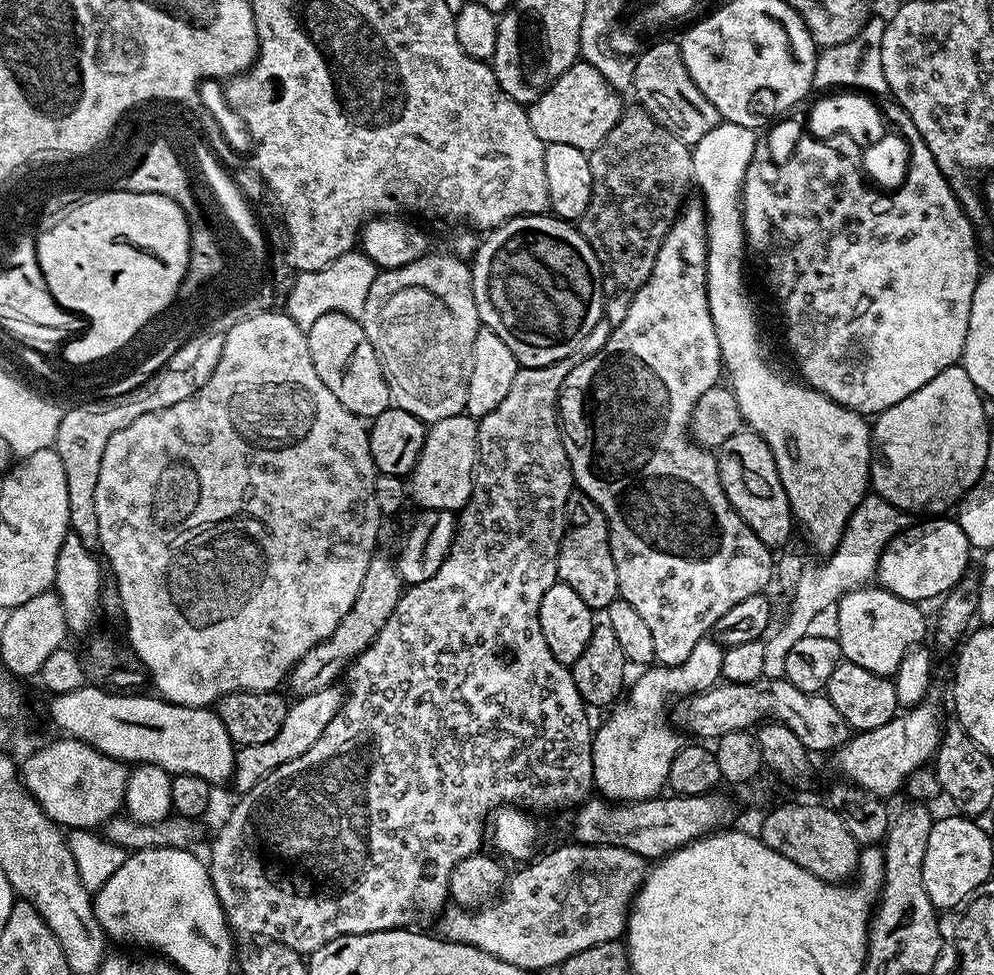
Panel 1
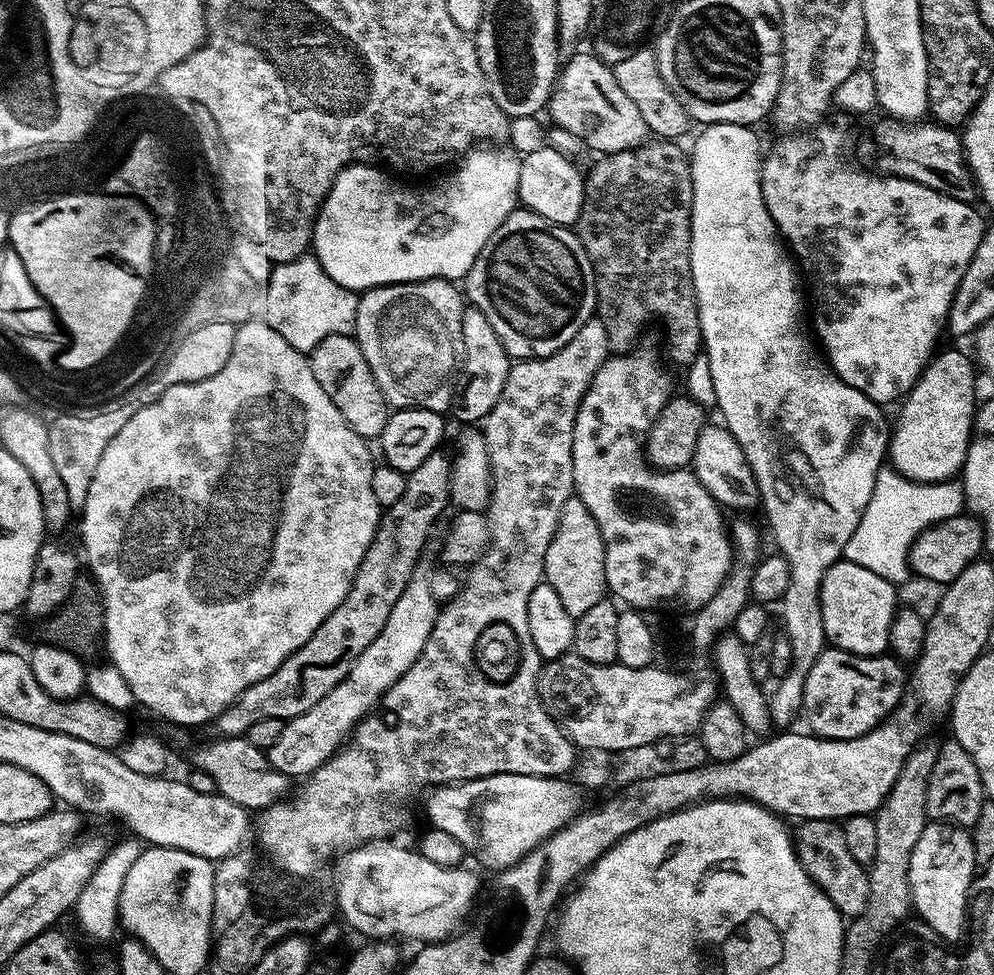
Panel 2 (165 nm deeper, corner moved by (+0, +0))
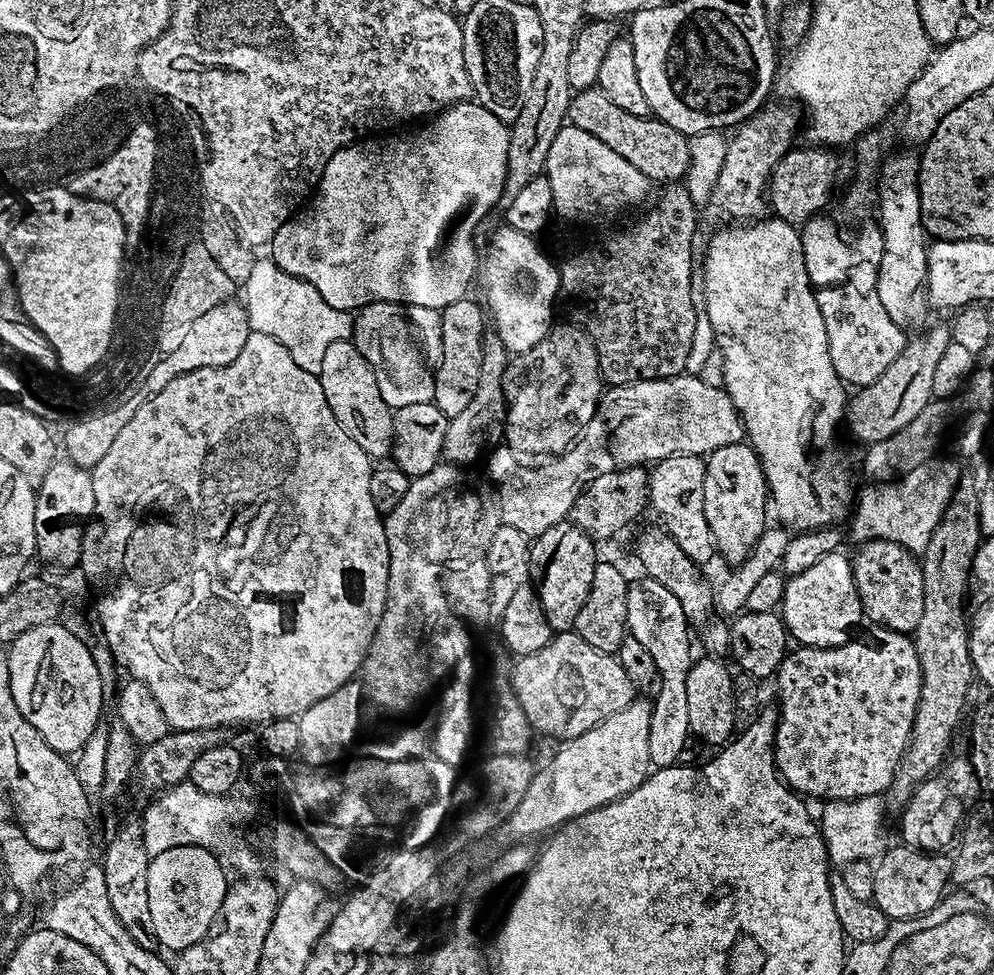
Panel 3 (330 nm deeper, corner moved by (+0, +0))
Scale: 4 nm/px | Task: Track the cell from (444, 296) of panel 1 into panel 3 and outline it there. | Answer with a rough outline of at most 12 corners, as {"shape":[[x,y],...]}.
{"shape":[[374,302],[352,340],[389,408],[433,403],[441,309]]}

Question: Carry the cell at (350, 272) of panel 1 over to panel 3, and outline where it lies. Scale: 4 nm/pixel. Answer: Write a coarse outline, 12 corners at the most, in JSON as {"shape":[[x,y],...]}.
{"shape":[[257,258],[242,292],[249,329],[319,376],[353,313]]}

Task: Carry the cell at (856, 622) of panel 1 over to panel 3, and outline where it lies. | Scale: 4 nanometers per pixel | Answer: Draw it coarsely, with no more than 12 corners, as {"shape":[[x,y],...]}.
{"shape":[[837,550],[785,583],[782,615],[805,648],[836,648],[865,619]]}

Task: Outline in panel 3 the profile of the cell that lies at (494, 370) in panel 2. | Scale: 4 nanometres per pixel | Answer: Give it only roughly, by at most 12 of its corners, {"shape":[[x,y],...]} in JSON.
{"shape":[[472,298],[440,314],[434,402],[449,418],[478,390],[486,312]]}

